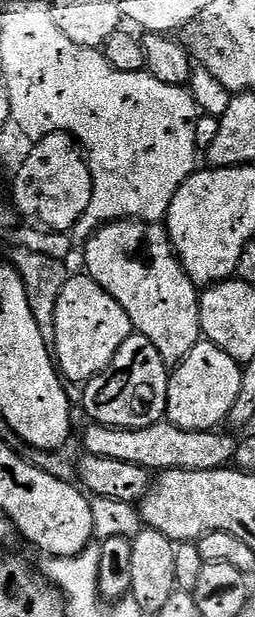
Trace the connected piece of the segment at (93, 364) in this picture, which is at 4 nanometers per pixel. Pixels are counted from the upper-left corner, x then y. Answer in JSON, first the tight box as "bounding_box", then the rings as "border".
{"bounding_box":[53,276,133,384],"border":[[[89,276],[83,278],[68,277],[65,288],[61,288],[61,296],[57,300],[55,313],[55,345],[53,357],[68,383],[86,384],[102,372],[117,356],[117,348],[125,344],[125,340],[133,332],[133,327],[125,308],[109,296]]]}

